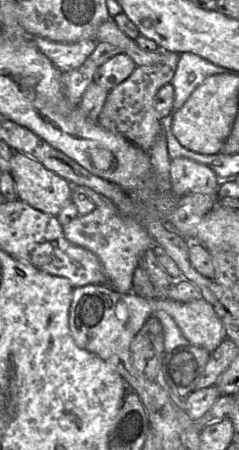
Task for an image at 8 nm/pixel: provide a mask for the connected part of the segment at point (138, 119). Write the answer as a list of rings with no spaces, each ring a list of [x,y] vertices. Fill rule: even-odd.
[[[159,50],[159,59],[146,66],[136,66],[131,75],[109,91],[98,124],[118,134],[141,149],[151,149],[156,139],[163,134],[163,126],[154,108],[154,98],[158,90],[171,83],[177,69],[180,54]]]

